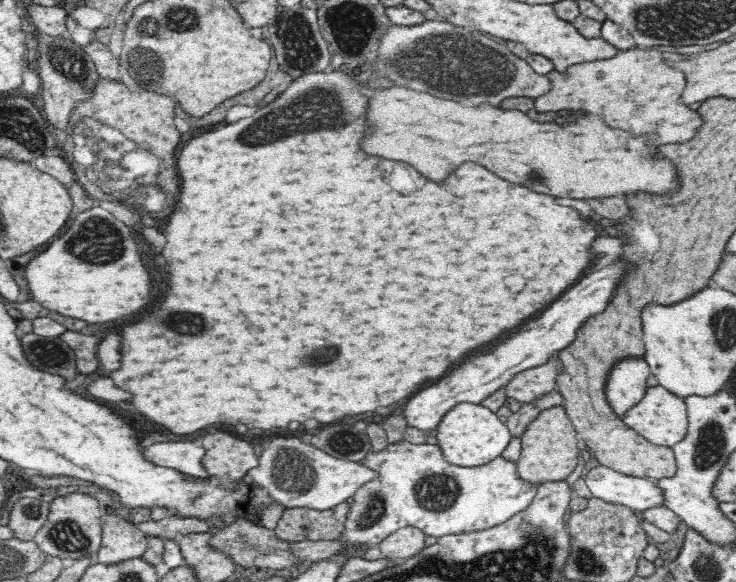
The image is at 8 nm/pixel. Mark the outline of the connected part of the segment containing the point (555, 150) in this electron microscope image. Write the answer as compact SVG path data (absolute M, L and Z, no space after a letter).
M388 88L378 90L374 94L374 106L370 106L370 118L374 118L374 134L370 134L370 142L366 142L366 150L370 154L378 154L388 160L402 160L414 166L420 174L432 180L448 178L460 164L478 162L494 174L502 174L502 178L510 182L522 182L532 190L542 194L558 194L560 198L579 198L589 201L595 198L617 197L618 194L674 194L681 192L682 174L676 166L666 158L652 156L656 150L646 146L646 142L638 138L628 138L626 142L618 142L618 148L604 148L604 136L600 134L602 120L596 116L577 119L574 126L556 126L556 124L536 122L521 110L510 108L504 110L500 106L492 106L492 116L488 103L479 106L462 106L454 100L436 98L432 94L408 90L408 88Z

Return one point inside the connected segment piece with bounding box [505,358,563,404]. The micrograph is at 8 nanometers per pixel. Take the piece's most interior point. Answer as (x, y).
(526, 386)

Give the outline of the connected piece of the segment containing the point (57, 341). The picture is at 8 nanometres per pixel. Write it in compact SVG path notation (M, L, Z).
M34 332L22 338L26 358L40 370L60 374L68 380L78 376L76 355L60 337L43 337Z

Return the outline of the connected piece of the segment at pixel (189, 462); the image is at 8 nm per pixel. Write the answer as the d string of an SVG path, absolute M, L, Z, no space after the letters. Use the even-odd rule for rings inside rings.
M160 442L144 448L144 454L148 460L152 460L158 466L174 468L197 478L207 478L206 467L203 465L206 450L202 446L196 446L194 442Z

